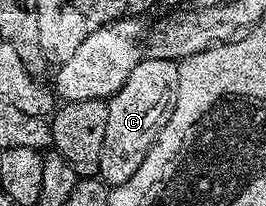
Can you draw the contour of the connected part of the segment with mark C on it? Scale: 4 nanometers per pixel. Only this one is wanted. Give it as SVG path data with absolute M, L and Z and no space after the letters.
M142 57L139 64L131 70L131 76L115 92L112 98L108 99L107 108L107 133L103 136L103 152L99 152L99 177L106 186L112 188L119 184L127 184L135 172L139 172L139 164L147 156L147 152L155 144L159 132L167 124L171 112L175 108L175 96L179 92L179 65L171 60L159 60L158 58Z

